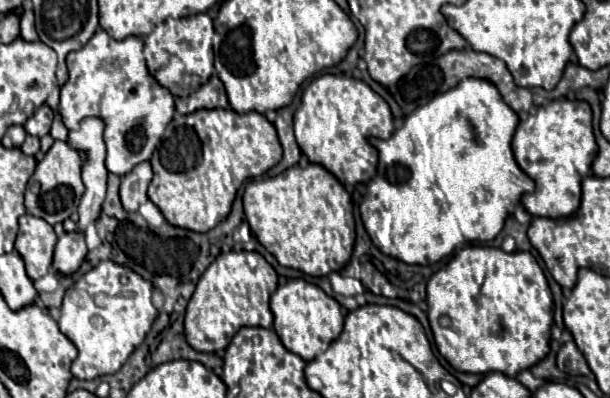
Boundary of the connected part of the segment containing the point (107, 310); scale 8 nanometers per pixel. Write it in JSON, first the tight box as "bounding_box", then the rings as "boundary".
{"bounding_box":[58,260,158,380],"boundary":[[[102,260],[66,290],[58,326],[78,348],[78,356],[72,362],[72,374],[76,378],[94,380],[122,368],[158,318],[158,310],[152,304],[154,290],[150,280],[114,260]]]}

